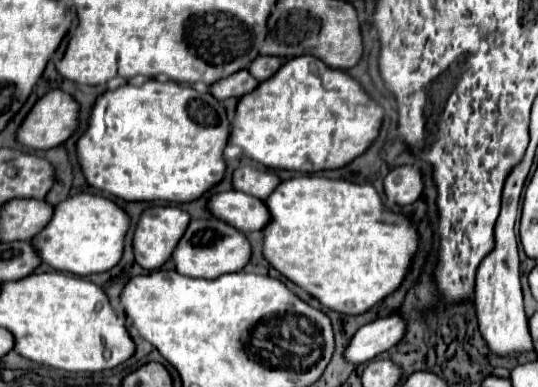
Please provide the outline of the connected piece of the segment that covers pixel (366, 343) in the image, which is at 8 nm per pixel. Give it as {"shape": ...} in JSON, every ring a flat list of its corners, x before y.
{"shape":[[390,315,384,319,376,319,358,329,352,343,346,347,344,357,350,363,368,363,376,355,398,345,402,335,406,335,406,319,404,317]]}

